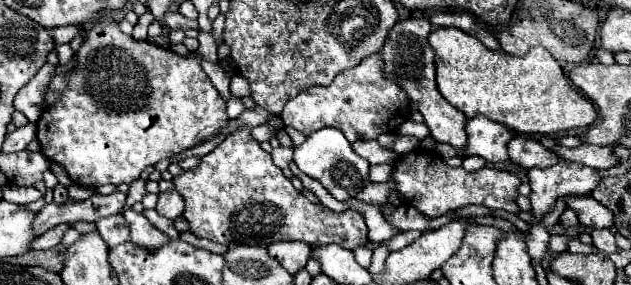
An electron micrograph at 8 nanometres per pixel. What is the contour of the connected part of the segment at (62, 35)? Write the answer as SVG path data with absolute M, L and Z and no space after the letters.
M60 26L60 28L50 28L54 44L68 44L74 36L78 36L78 26Z

